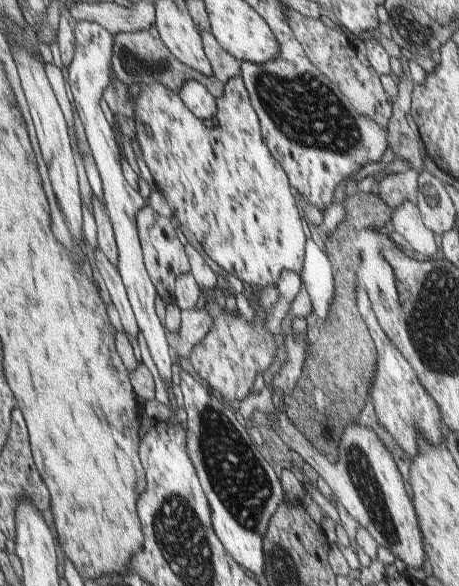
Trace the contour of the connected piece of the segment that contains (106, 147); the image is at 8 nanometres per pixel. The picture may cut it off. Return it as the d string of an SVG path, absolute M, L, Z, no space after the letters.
M78 21L78 23L72 24L71 28L74 35L74 51L72 65L69 67L70 91L73 91L73 95L76 97L78 117L84 128L86 141L101 181L102 202L106 207L117 247L118 273L124 285L129 305L134 313L138 331L144 337L150 357L152 357L156 366L156 371L166 385L170 409L172 413L176 413L177 407L175 398L172 396L170 382L170 367L175 358L165 338L166 330L155 313L157 293L148 273L146 273L137 233L136 213L142 211L144 203L138 192L134 191L122 176L120 165L122 156L118 151L117 137L113 127L110 127L102 114L99 105L99 101L102 99L102 91L106 89L110 81L109 68L112 69L112 43L114 43L112 37L114 37L114 34L108 33L104 27L100 27L97 23L90 23L89 21Z

